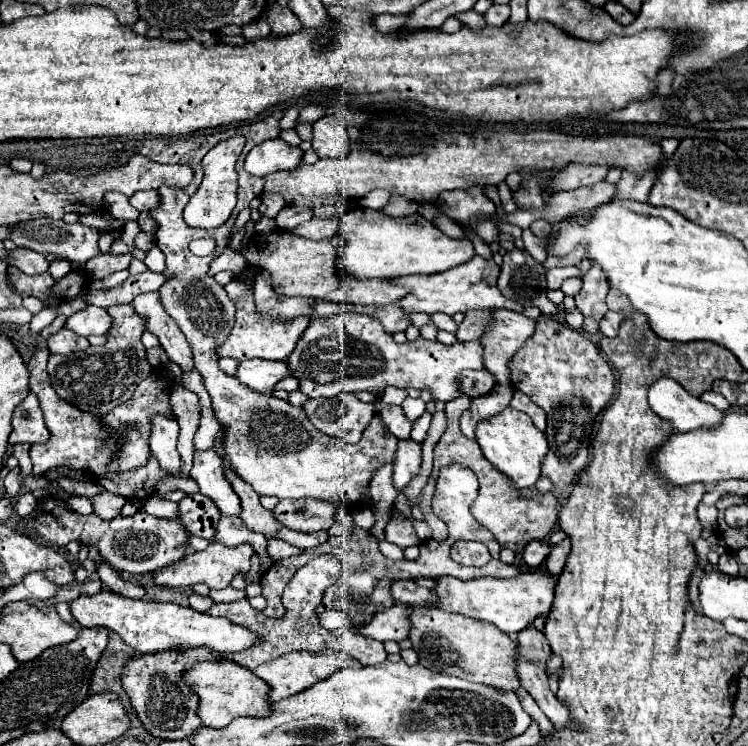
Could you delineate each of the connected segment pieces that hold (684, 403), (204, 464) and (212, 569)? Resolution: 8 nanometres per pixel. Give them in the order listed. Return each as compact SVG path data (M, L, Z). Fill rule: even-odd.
M661 378L657 380L651 388L649 388L649 406L667 422L671 422L677 432L691 432L691 430L697 430L697 428L717 428L723 420L723 412L717 410L715 406L687 394L675 380L669 380L669 378Z
M195 450L191 478L197 482L201 494L217 504L221 514L235 516L241 512L239 498L223 476L223 458L217 454L217 450Z
M211 542L203 552L193 552L185 556L185 562L177 562L177 566L167 566L165 570L155 572L155 584L169 586L169 588L189 588L197 582L207 584L209 588L227 588L229 582L237 574L247 574L251 566L251 556L255 554L251 544L241 544L237 548L227 548L225 544Z

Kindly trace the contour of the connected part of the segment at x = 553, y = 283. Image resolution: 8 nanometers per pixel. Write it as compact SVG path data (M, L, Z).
M569 266L569 268L553 268L547 272L547 284L551 290L559 288L563 280L571 278L571 276L577 276L579 274L579 268L577 266Z

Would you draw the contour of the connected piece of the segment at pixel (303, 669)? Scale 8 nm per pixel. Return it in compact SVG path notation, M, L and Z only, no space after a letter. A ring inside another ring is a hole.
M323 650L321 652L287 652L283 656L279 656L277 660L271 660L271 662L265 662L261 666L255 668L255 674L259 678L263 678L273 690L271 690L271 698L273 702L279 702L283 698L289 698L289 696L295 696L307 688L311 688L313 684L329 678L333 672L341 670L341 668L353 668L353 670L359 670L363 664L357 662L353 656L347 656L347 654L341 654L337 650Z

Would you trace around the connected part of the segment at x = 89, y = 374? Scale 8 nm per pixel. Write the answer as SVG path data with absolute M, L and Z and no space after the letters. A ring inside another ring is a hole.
M115 304L107 308L113 316L113 326L107 334L105 346L91 346L85 352L75 352L69 356L51 354L47 372L51 376L51 386L55 392L79 406L85 412L103 416L111 408L127 402L133 390L151 374L151 364L147 362L147 350L141 344L141 334L145 332L145 318L141 318L131 304Z

